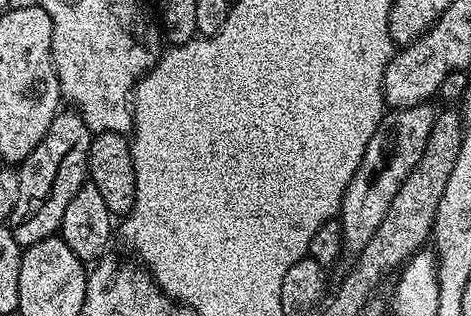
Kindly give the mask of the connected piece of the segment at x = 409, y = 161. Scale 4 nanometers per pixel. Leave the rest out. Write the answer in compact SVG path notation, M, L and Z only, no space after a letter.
M425 103L391 111L388 118L378 125L378 131L372 134L364 150L364 158L342 196L340 221L342 243L347 253L361 252L368 238L376 234L376 226L384 222L384 214L388 214L388 206L392 206L392 198L396 198L396 192L400 190L404 178L408 178L416 162L420 162L428 146L428 136L432 134L436 115L435 109L430 107L429 103Z

